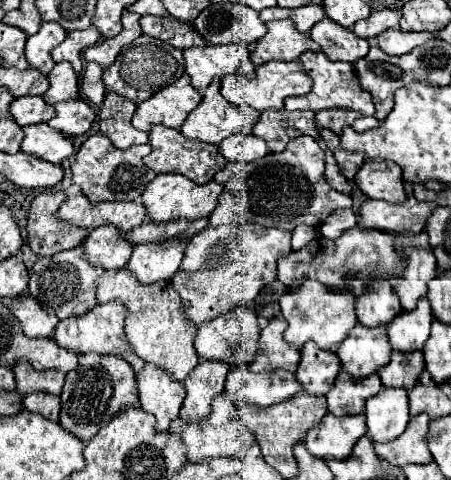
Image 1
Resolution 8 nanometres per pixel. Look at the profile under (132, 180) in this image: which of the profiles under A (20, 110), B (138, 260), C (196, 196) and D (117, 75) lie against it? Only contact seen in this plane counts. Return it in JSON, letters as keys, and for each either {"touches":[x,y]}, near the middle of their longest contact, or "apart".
{"A":"apart","B":"apart","C":{"touches":[146,185]},"D":"apart"}

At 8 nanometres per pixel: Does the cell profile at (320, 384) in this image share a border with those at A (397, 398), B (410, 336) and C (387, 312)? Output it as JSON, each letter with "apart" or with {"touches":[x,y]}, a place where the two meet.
{"A":"apart","B":"apart","C":"apart"}

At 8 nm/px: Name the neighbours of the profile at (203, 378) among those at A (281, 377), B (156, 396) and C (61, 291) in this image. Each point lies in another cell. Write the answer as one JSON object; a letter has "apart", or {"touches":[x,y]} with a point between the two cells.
{"A":{"touches":[225,379]},"B":{"touches":[183,399]},"C":"apart"}

